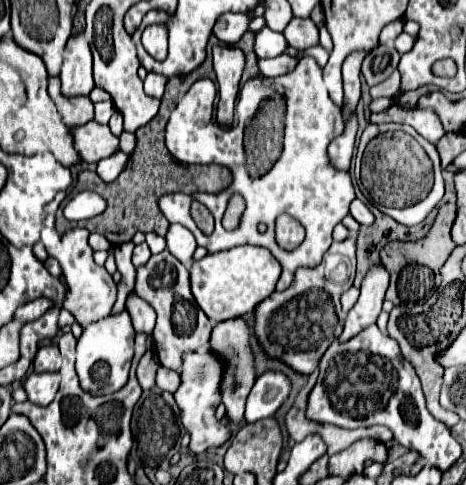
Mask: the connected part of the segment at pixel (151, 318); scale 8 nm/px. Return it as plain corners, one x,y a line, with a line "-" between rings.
137,295
127,297
125,307
131,313
131,321
133,321
135,331
153,331
153,327
155,327
155,311
153,311
153,307
149,307

